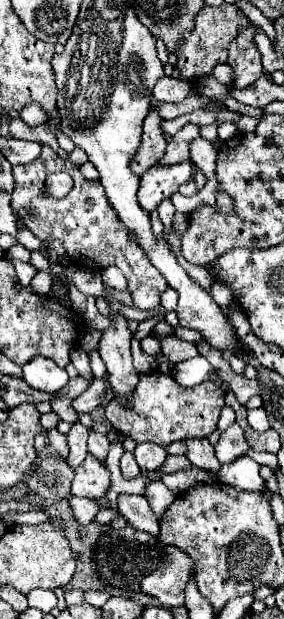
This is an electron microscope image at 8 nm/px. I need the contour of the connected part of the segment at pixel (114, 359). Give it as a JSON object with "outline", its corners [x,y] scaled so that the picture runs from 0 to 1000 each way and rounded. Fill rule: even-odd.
{"outline":[[[408,504],[394,511],[394,523],[359,536],[359,546],[345,556],[345,569],[373,585],[387,624],[408,643],[458,640],[493,607],[486,598],[465,591],[458,549],[465,549],[465,536],[451,530],[451,514]]]}

